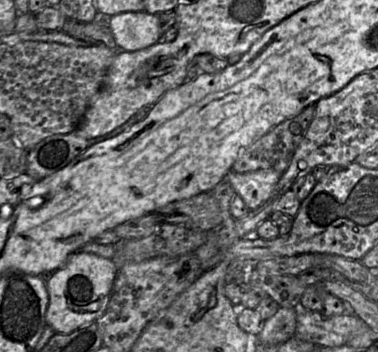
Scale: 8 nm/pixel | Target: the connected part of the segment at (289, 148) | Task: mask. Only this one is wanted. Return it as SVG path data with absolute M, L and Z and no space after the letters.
M314 105L273 127L244 149L232 166L232 171L246 173L271 169L282 174L288 167L315 112Z

